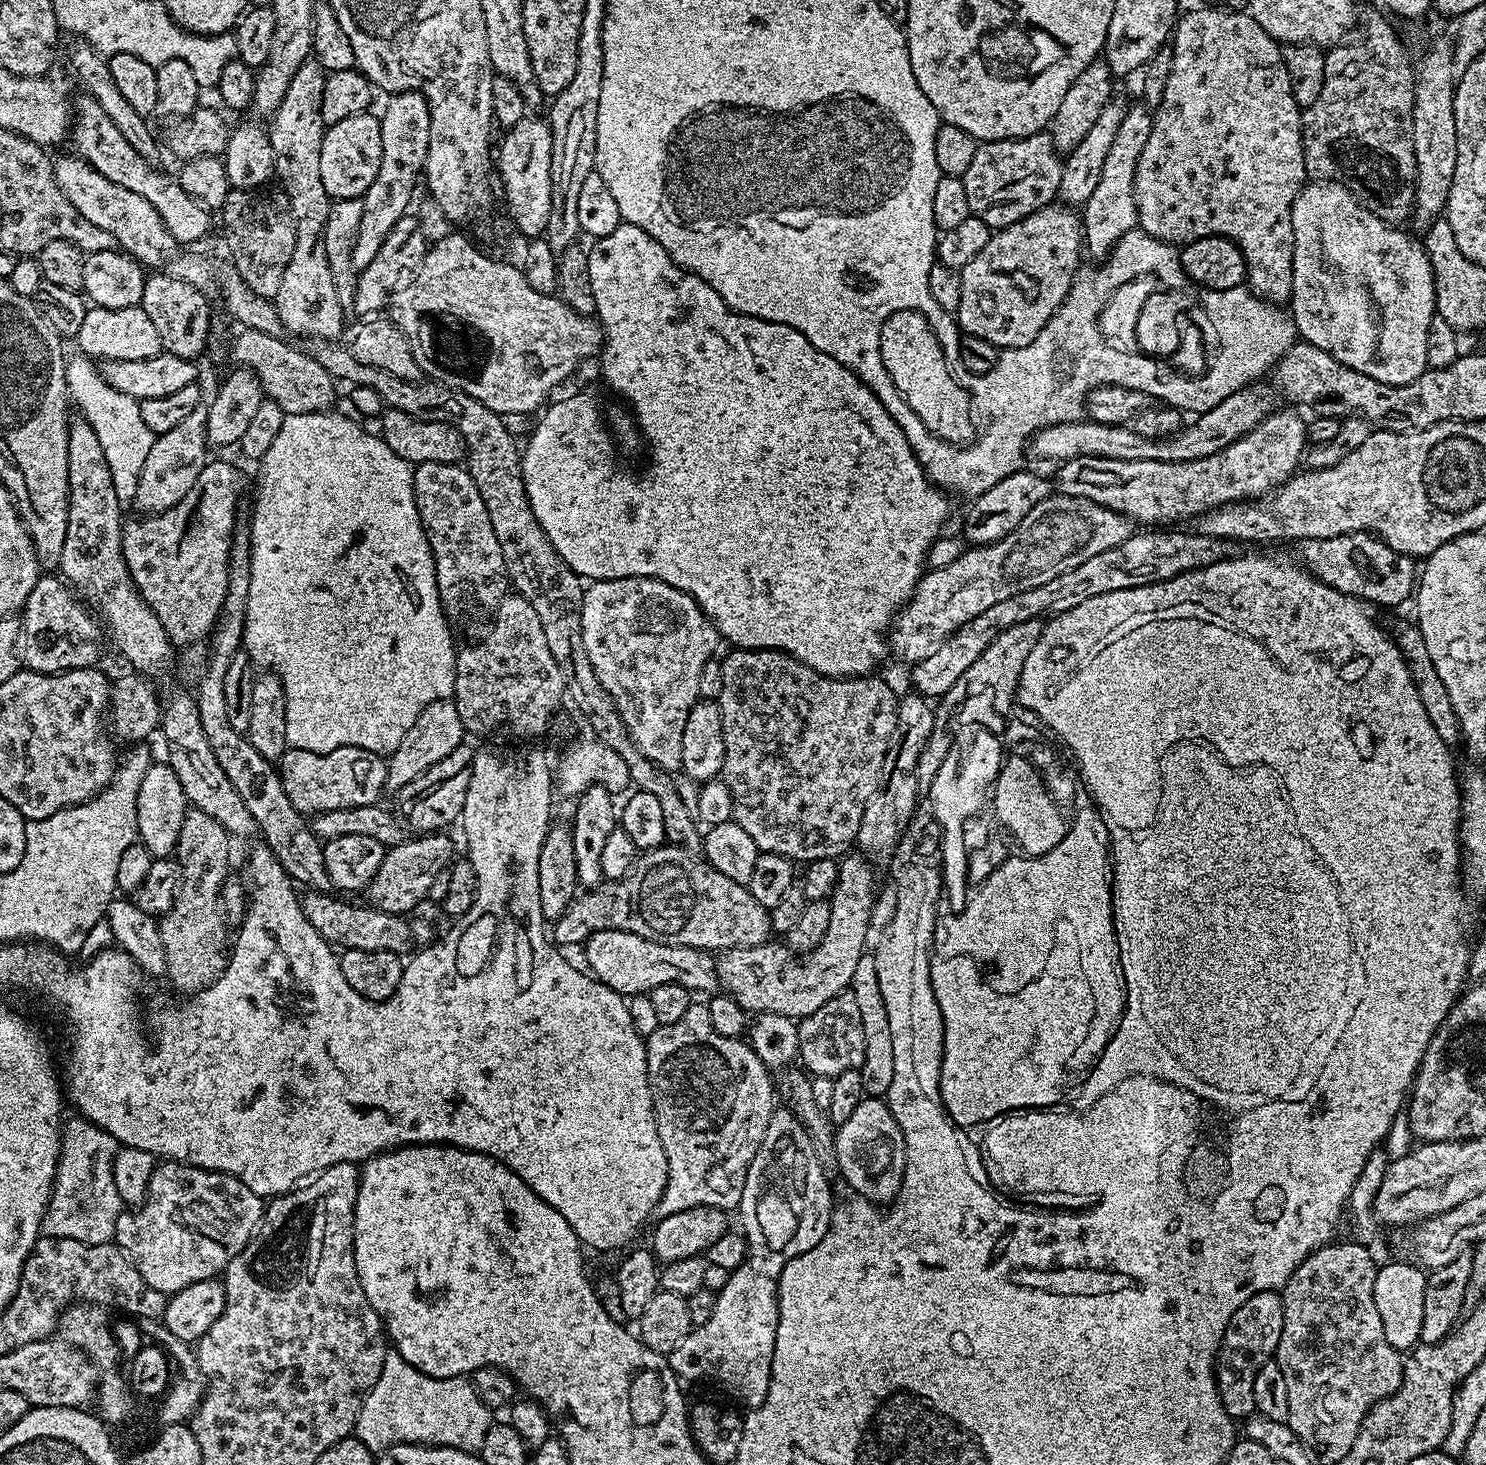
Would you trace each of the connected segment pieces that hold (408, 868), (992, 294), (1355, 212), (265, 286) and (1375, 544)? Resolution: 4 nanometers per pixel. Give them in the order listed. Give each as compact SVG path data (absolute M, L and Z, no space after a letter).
M424 834L419 838L410 838L405 844L399 844L387 849L384 861L368 883L366 895L369 896L371 907L381 912L408 914L411 908L428 900L428 891L438 878L440 872L445 871L454 859L452 840L448 834Z
M1053 202L1046 208L1040 208L1034 214L1030 214L1026 218L1022 218L1018 222L1014 222L1010 226L993 231L992 237L986 242L986 246L982 246L982 250L978 250L978 254L974 254L974 258L970 258L970 262L966 262L964 268L959 269L960 281L962 282L962 298L958 302L954 313L954 319L961 329L967 335L977 336L978 338L986 338L986 342L990 342L998 349L1017 348L1018 346L1026 346L1038 338L1038 330L1042 330L1046 326L1046 322L1050 322L1050 318L1058 310L1058 306L1062 306L1062 302L1066 298L1066 294L1072 288L1072 281L1078 275L1076 267L1080 264L1080 252L1082 256L1082 245L1084 244L1084 230L1082 227L1082 216L1075 207L1065 206L1059 202Z
M1308 182L1300 189L1300 193L1292 203L1292 225L1294 226L1294 262L1292 263L1292 299L1290 315L1296 324L1299 339L1305 344L1318 346L1318 350L1326 350L1338 362L1358 370L1358 374L1366 374L1366 378L1374 378L1387 384L1405 384L1414 382L1428 368L1426 362L1426 334L1430 330L1430 322L1436 313L1435 276L1432 273L1431 258L1424 249L1423 243L1412 236L1407 236L1400 226L1388 224L1378 218L1364 204L1353 196L1350 189L1342 184L1331 182Z
M232 188L224 203L222 215L224 232L228 235L228 248L232 251L230 263L238 270L242 282L254 290L254 294L274 298L278 294L282 274L286 274L290 254L294 254L296 223L288 205L288 197L264 191L268 190Z
M1351 532L1334 538L1299 541L1298 548L1304 555L1303 567L1326 586L1338 589L1342 594L1355 596L1365 605L1381 604L1384 608L1396 608L1399 604L1409 603L1418 584L1418 564L1413 557L1395 552L1385 540L1373 536L1370 532Z

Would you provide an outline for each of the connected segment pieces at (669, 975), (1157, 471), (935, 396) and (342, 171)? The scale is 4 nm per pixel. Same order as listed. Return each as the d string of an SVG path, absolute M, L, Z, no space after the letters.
M598 930L584 941L582 951L584 951L584 960L588 963L587 971L595 979L610 986L610 990L614 990L619 996L625 998L643 996L650 990L654 990L654 986L666 986L666 982L674 982L693 994L699 994L699 992L712 994L718 988L716 960L711 951L702 948L687 948L677 944L654 942L650 938L642 938L638 934L630 934L626 930Z
M1273 411L1259 426L1250 430L1238 442L1210 454L1210 458L1190 462L1118 462L1114 458L1083 456L1063 461L1060 473L1054 476L1054 484L1063 495L1088 498L1102 506L1127 516L1140 526L1172 526L1175 520L1199 518L1206 512L1223 508L1226 504L1238 504L1249 498L1267 496L1285 484L1298 471L1296 463L1304 452L1304 444L1309 443L1308 425L1305 417L1296 412Z
M903 308L892 312L890 318L880 325L880 353L882 354L882 366L886 366L886 374L890 374L890 382L902 394L906 406L922 418L922 422L940 440L946 440L957 446L971 441L972 433L972 404L968 401L968 392L955 380L954 370L946 362L942 346L930 326L930 322L922 313L915 312L913 308Z
M371 111L359 112L342 122L334 122L324 129L322 138L322 186L333 200L363 197L365 190L374 182L378 166L382 162L382 130L380 121Z

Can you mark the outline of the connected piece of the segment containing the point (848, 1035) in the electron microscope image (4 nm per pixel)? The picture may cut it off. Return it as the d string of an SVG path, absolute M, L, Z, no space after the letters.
M852 991L840 992L826 1006L818 1006L814 1014L799 1021L798 1060L812 1076L837 1076L842 1070L860 1069L863 1064L862 1017L857 1007L857 999Z

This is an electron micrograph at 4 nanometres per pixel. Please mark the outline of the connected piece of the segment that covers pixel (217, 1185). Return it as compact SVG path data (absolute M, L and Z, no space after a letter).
M164 1160L157 1163L152 1177L148 1183L148 1193L143 1204L133 1207L131 1210L121 1211L118 1222L116 1223L116 1235L114 1243L125 1256L128 1257L134 1267L138 1270L138 1274L142 1274L142 1278L146 1278L146 1282L154 1290L165 1294L171 1294L182 1290L186 1286L190 1286L190 1282L202 1282L219 1277L223 1273L224 1267L229 1264L232 1259L237 1256L240 1251L252 1241L256 1235L256 1229L260 1227L260 1219L264 1216L265 1201L258 1194L254 1194L254 1190L250 1190L250 1186L246 1186L238 1178L234 1178L225 1172L211 1172L205 1168L199 1168L193 1164L179 1164L177 1160Z

